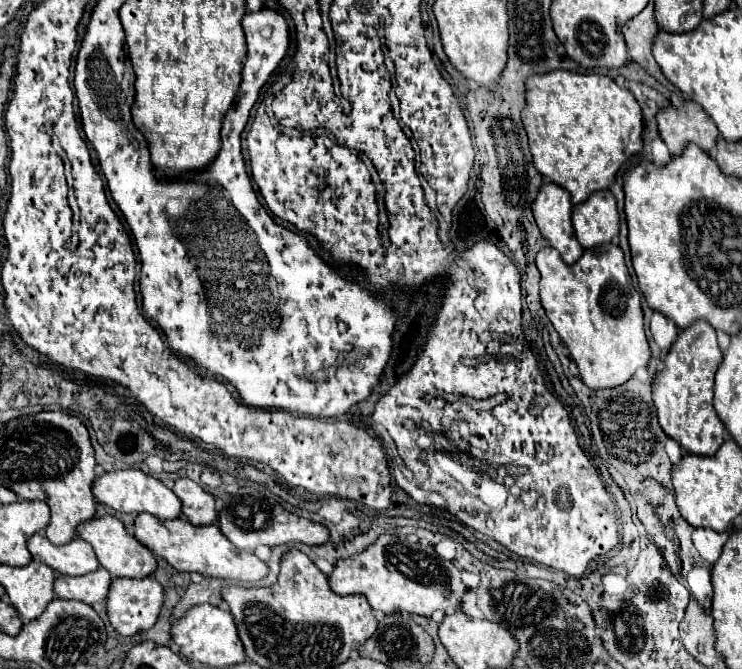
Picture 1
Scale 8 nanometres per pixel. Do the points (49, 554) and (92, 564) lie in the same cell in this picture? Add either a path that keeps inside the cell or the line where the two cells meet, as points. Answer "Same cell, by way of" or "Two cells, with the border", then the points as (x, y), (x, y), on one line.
Same cell, by way of (59, 556)

